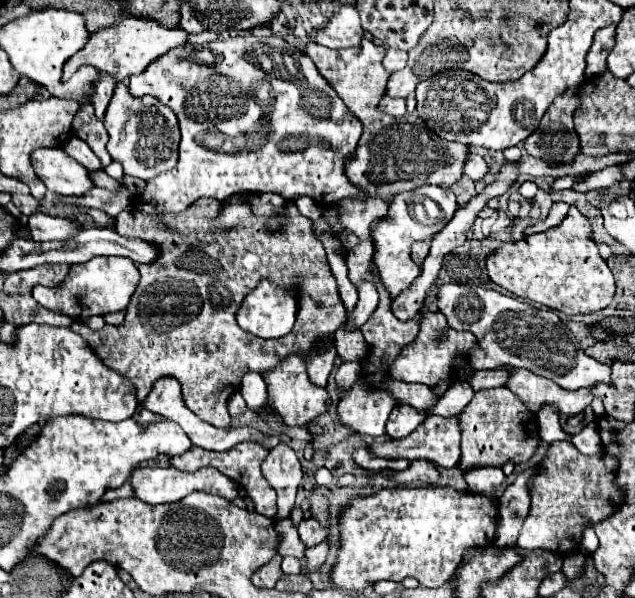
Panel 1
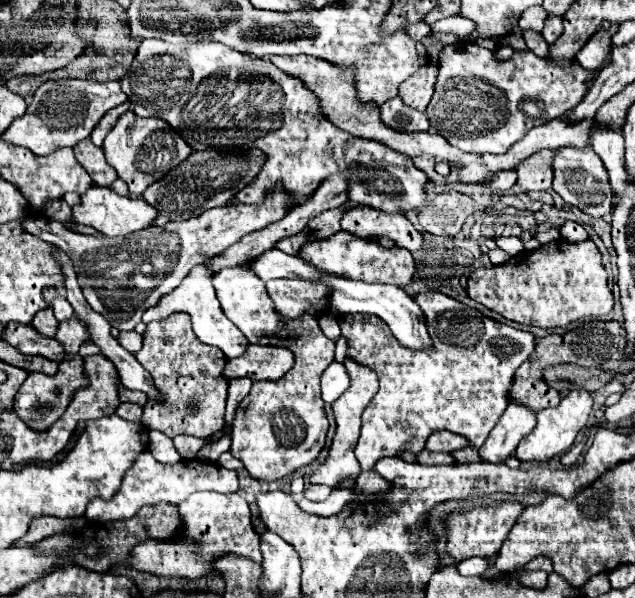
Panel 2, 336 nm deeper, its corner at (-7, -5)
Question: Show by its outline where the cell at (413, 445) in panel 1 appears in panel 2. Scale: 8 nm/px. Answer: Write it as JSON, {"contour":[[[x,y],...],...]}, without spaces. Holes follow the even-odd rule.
{"contour":[[[466,446],[466,448],[460,448],[460,450],[454,450],[450,452],[454,456],[456,462],[478,462],[478,450],[472,448],[472,446]]]}

